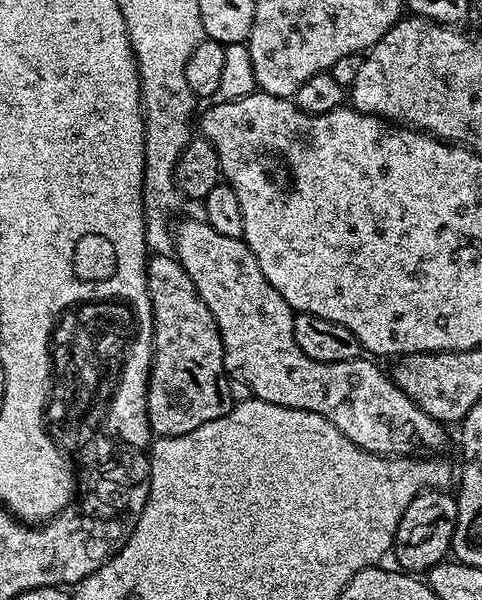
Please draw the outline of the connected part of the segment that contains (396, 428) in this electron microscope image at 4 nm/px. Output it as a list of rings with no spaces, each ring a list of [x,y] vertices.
[[[186,219],[182,224],[173,228],[174,249],[182,268],[192,277],[192,285],[200,293],[204,305],[212,313],[212,317],[218,326],[218,332],[224,345],[224,365],[226,374],[231,380],[246,383],[251,396],[255,399],[263,399],[272,405],[284,405],[288,409],[304,409],[312,413],[320,413],[348,441],[360,445],[360,449],[371,451],[373,455],[387,457],[414,457],[423,447],[423,452],[438,453],[446,443],[447,428],[439,423],[428,413],[424,413],[412,402],[406,394],[394,383],[389,374],[386,375],[377,367],[375,360],[370,357],[359,357],[352,361],[336,361],[325,363],[324,361],[312,361],[300,345],[294,340],[294,316],[295,312],[276,293],[276,289],[264,277],[256,257],[250,252],[250,246],[242,239],[224,237],[224,233],[216,233],[212,225],[198,219]]]

